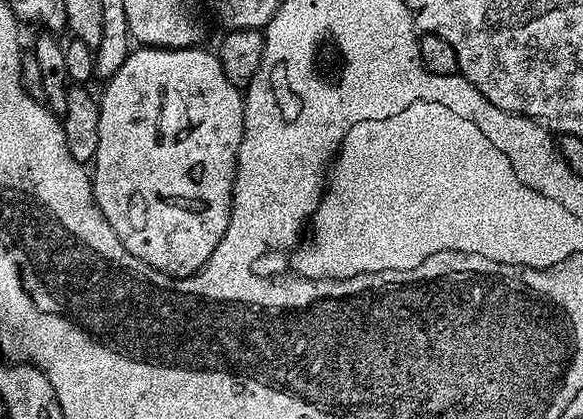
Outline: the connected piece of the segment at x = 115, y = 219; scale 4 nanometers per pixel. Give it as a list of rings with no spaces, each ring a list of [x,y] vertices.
[[[201,45],[196,47],[184,47],[183,49],[138,46],[136,49],[130,50],[127,61],[123,61],[123,65],[119,65],[119,73],[115,73],[107,80],[104,84],[105,92],[100,92],[99,95],[99,149],[95,149],[95,157],[91,164],[91,178],[93,181],[93,196],[95,197],[95,201],[99,205],[103,217],[107,217],[111,229],[115,229],[119,241],[123,241],[127,253],[139,257],[139,261],[151,265],[151,269],[155,269],[164,275],[169,275],[173,279],[186,279],[189,275],[196,275],[197,272],[204,267],[207,260],[209,260],[211,253],[215,253],[219,241],[223,241],[223,237],[227,233],[227,225],[229,224],[229,218],[231,217],[231,209],[233,208],[233,182],[237,176],[237,155],[241,152],[243,129],[245,128],[245,101],[242,92],[234,85],[234,83],[227,81],[227,73],[223,73],[223,65],[217,60],[216,54],[214,54],[212,50],[204,51],[203,48],[204,46]]]

